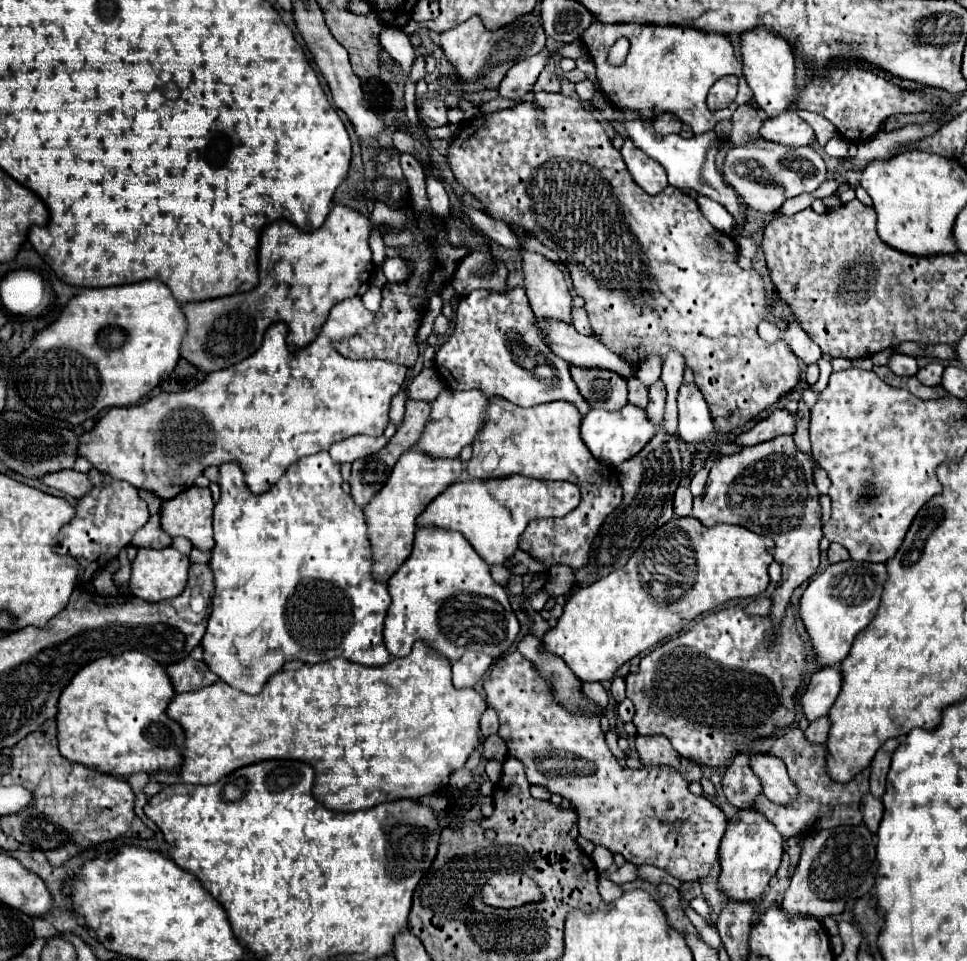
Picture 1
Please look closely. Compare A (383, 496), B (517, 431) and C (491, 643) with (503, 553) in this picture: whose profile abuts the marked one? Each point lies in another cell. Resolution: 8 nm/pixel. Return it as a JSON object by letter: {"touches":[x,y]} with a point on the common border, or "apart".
{"A":{"touches":[434,498]},"B":{"touches":[539,479]},"C":{"touches":[463,535]}}

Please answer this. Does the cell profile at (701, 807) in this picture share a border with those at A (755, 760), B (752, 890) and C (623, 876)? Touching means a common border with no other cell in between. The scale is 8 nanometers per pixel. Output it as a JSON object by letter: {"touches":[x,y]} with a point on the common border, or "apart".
{"A":"apart","B":{"touches":[721,840]},"C":{"touches":[632,864]}}

